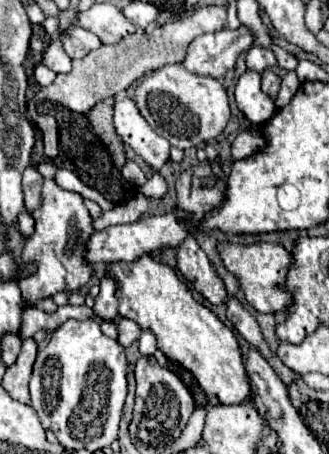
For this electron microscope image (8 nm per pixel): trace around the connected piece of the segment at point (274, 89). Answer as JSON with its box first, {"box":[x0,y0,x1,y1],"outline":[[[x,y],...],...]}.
{"box":[263,70,281,98],"outline":[[[265,70],[263,72],[263,92],[269,96],[269,98],[277,98],[277,92],[279,92],[279,84],[281,80],[271,72],[271,70]]]}

